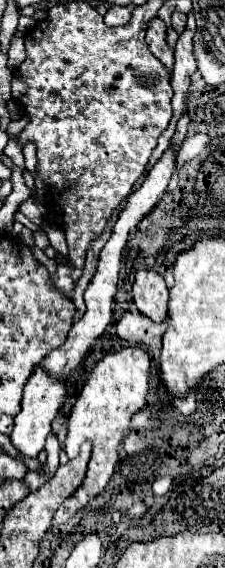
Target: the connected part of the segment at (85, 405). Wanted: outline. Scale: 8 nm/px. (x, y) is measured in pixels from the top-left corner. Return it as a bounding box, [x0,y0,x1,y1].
[53,347,149,527]

